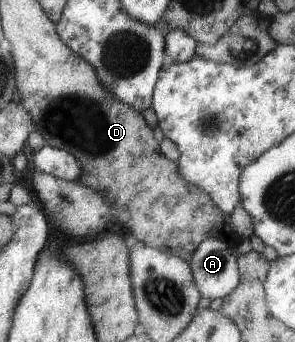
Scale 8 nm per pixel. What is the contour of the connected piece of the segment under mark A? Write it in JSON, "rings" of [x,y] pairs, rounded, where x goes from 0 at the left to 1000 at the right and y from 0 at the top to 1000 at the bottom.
{"rings":[[[715,687],[692,693],[641,749],[658,830],[688,868],[769,865],[814,827],[807,769],[797,769],[797,734],[769,722],[763,705]]]}

